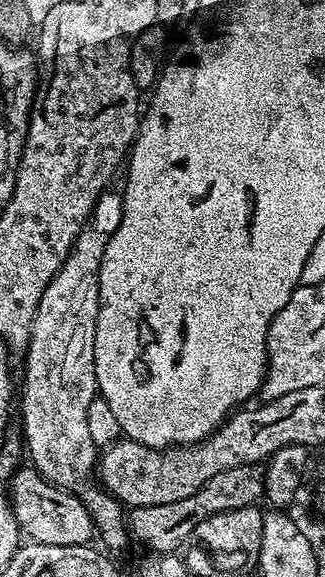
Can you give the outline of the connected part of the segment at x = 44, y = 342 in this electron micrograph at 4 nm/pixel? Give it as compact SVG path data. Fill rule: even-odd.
M85 230L75 241L74 248L67 255L67 261L61 266L59 273L45 286L45 294L41 294L41 302L37 306L37 314L31 327L31 341L25 353L27 365L23 368L23 432L25 452L34 468L44 480L54 484L56 488L78 490L77 495L83 501L91 515L94 531L103 535L103 544L107 548L123 548L129 541L129 528L125 523L125 508L110 492L95 488L83 488L90 478L91 472L97 468L97 446L93 438L89 438L89 425L85 413L89 410L89 402L97 399L95 382L95 335L97 334L97 314L99 313L99 271L105 254L104 233Z

